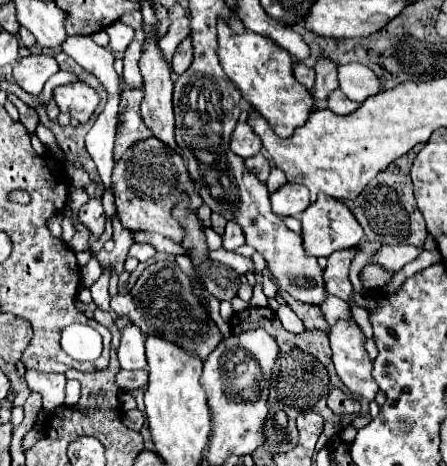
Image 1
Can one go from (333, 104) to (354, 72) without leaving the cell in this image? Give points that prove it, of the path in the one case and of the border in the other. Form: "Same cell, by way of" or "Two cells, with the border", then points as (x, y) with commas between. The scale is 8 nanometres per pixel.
Two cells, with the border (339, 88), (342, 90), (342, 93), (344, 93), (344, 95), (348, 97), (348, 99), (350, 99), (350, 101), (355, 101), (358, 105)

